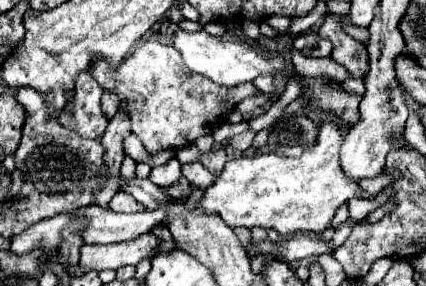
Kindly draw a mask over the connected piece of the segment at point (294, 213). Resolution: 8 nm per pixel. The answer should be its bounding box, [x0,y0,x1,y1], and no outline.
[200,121,376,235]

